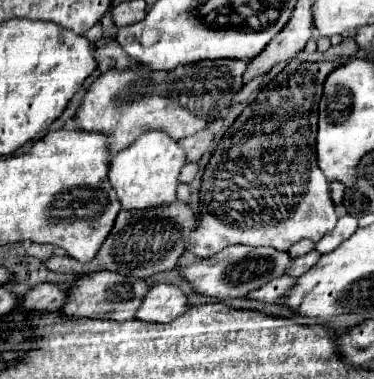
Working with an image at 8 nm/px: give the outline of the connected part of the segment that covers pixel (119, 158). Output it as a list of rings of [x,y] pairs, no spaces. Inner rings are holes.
[[[162,130],[144,132],[134,144],[114,154],[110,162],[110,182],[120,196],[122,208],[148,208],[174,202],[180,184],[178,176],[186,162],[184,148],[178,140],[172,140]]]

